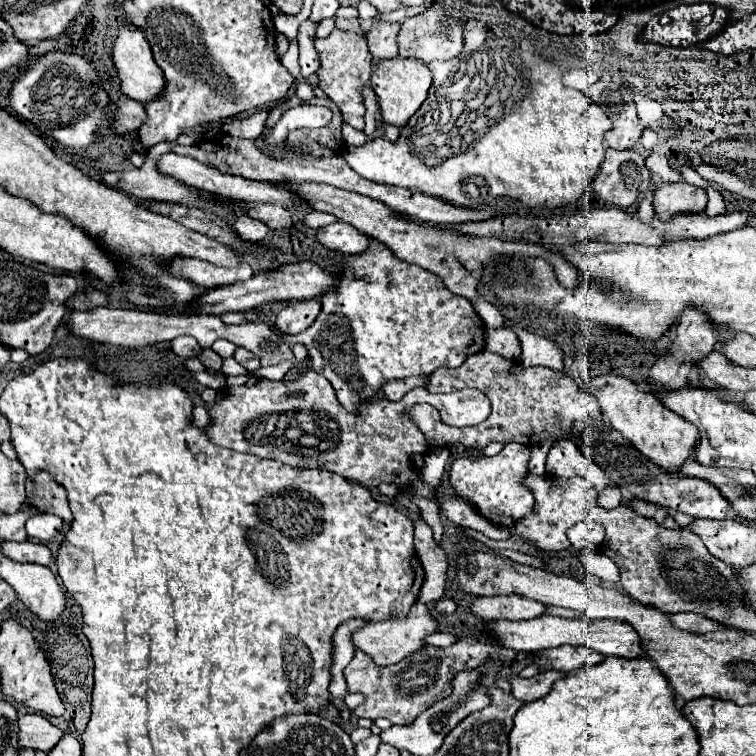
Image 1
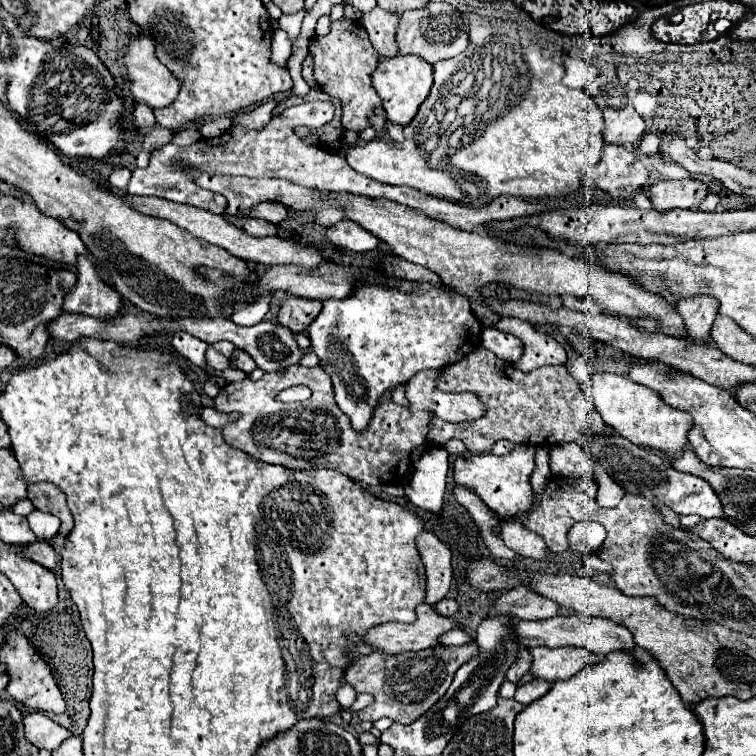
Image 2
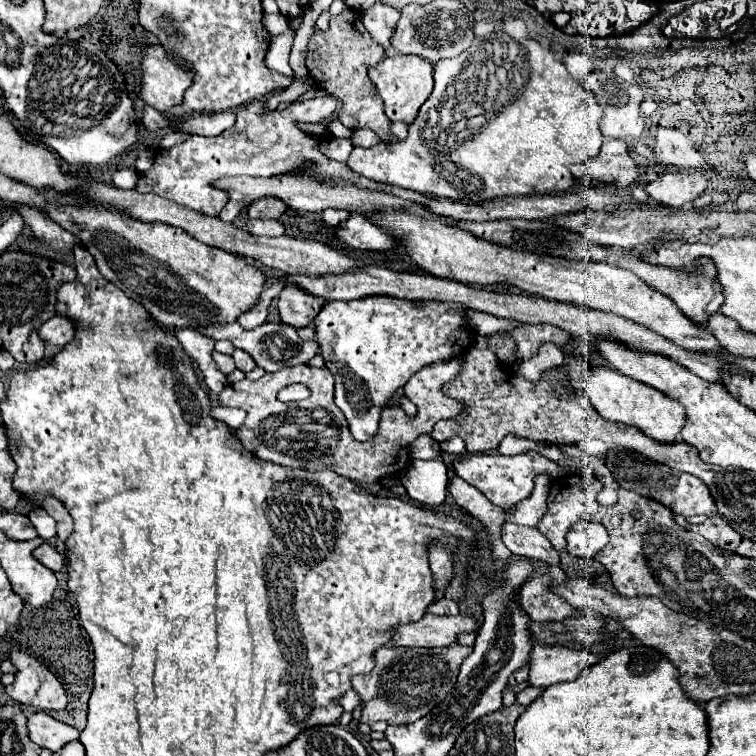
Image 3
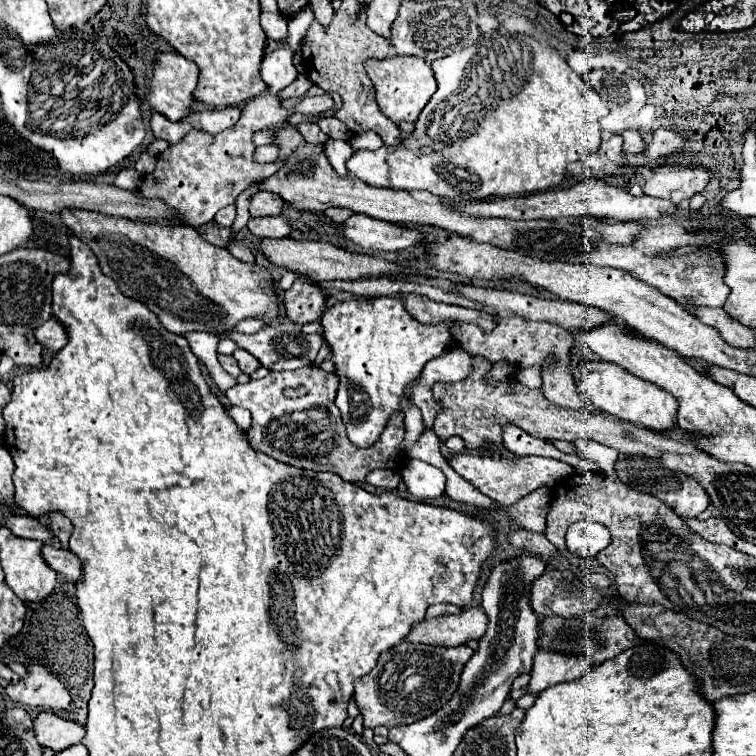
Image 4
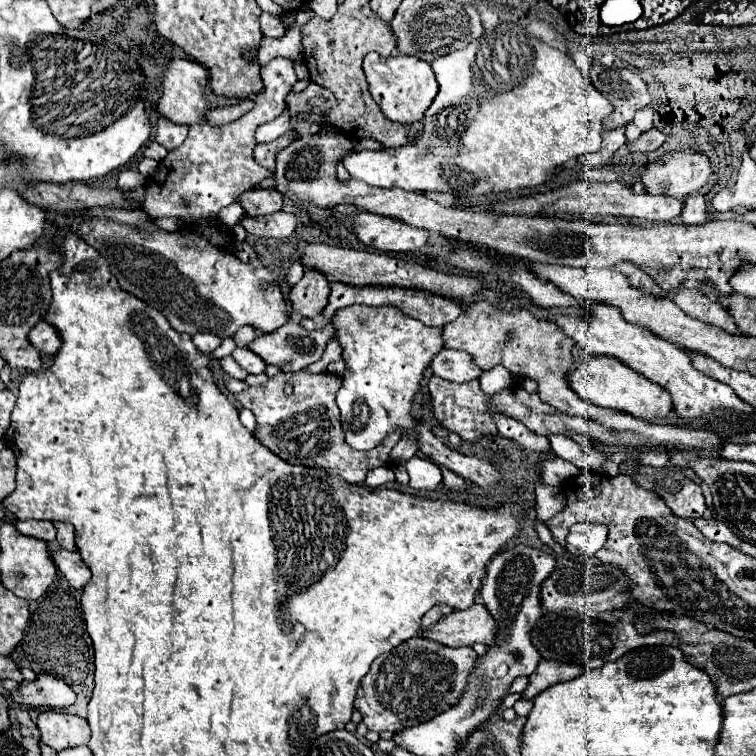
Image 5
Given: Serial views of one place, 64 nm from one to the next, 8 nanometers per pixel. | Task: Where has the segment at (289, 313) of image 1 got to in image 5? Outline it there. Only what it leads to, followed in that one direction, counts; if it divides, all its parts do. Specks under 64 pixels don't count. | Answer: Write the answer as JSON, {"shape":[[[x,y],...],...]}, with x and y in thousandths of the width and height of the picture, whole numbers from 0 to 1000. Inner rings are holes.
{"shape":[[[405,354],[399,370],[386,381],[384,389],[386,410],[397,413],[402,421],[421,418],[434,402],[434,376],[437,373],[431,370],[431,365],[426,365],[426,360],[410,360],[410,354]]]}

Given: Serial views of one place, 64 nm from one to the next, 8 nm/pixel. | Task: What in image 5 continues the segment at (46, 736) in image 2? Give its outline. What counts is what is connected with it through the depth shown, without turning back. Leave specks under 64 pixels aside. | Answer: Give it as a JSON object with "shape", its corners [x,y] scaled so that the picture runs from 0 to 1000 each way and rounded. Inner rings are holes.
{"shape":[[[58,939],[50,947],[48,958],[56,971],[56,981],[69,987],[71,992],[114,987],[119,979],[119,963],[114,950],[101,944]]]}

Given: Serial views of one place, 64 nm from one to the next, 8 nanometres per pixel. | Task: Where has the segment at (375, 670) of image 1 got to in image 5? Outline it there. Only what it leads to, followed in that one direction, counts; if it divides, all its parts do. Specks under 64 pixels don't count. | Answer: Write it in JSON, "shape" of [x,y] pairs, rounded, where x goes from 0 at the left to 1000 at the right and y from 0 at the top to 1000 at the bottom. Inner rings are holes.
{"shape":[[[550,841],[495,873],[474,910],[468,934],[479,942],[487,966],[529,968],[548,958],[561,958],[590,937],[606,931],[611,915],[616,915],[619,894],[630,881],[632,865],[624,857],[595,857]]]}

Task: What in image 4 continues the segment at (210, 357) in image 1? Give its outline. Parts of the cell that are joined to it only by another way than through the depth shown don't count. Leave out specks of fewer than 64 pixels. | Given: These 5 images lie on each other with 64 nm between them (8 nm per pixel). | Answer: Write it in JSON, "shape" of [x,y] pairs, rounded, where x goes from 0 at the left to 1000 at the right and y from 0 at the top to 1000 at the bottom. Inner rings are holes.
{"shape":[[[288,471],[288,479],[294,481],[294,487],[296,487],[304,497],[310,497],[310,500],[317,497],[317,487],[315,487],[310,471]]]}

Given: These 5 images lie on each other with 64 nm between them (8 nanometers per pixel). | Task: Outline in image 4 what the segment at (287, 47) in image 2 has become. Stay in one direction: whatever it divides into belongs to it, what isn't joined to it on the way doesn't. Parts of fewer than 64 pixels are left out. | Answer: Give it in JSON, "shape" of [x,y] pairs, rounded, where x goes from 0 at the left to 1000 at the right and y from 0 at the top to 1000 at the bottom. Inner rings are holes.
{"shape":[[[370,61],[360,71],[349,74],[347,87],[344,87],[344,101],[354,111],[354,119],[347,122],[344,127],[328,132],[320,140],[320,153],[317,159],[307,167],[299,169],[288,177],[275,177],[267,172],[251,172],[249,180],[225,193],[214,206],[209,206],[206,225],[201,230],[190,233],[190,241],[185,246],[185,257],[193,262],[206,262],[214,265],[228,280],[238,283],[238,291],[243,299],[267,299],[280,294],[283,283],[302,270],[310,270],[317,254],[331,249],[333,243],[357,235],[360,230],[368,228],[373,206],[381,206],[394,190],[402,188],[394,172],[389,169],[370,169],[365,177],[365,190],[373,196],[370,209],[362,217],[339,217],[336,214],[336,188],[333,177],[339,172],[349,172],[362,164],[376,164],[376,159],[385,152],[384,146],[373,143],[368,124],[376,119],[381,111],[386,111],[394,101],[389,85],[386,85],[386,69],[378,61]],[[405,127],[394,140],[392,140],[392,146],[394,148],[399,148],[399,151],[426,151],[426,148],[431,148],[431,146],[437,146],[442,140],[442,135],[439,135],[439,130],[437,127]]]}

